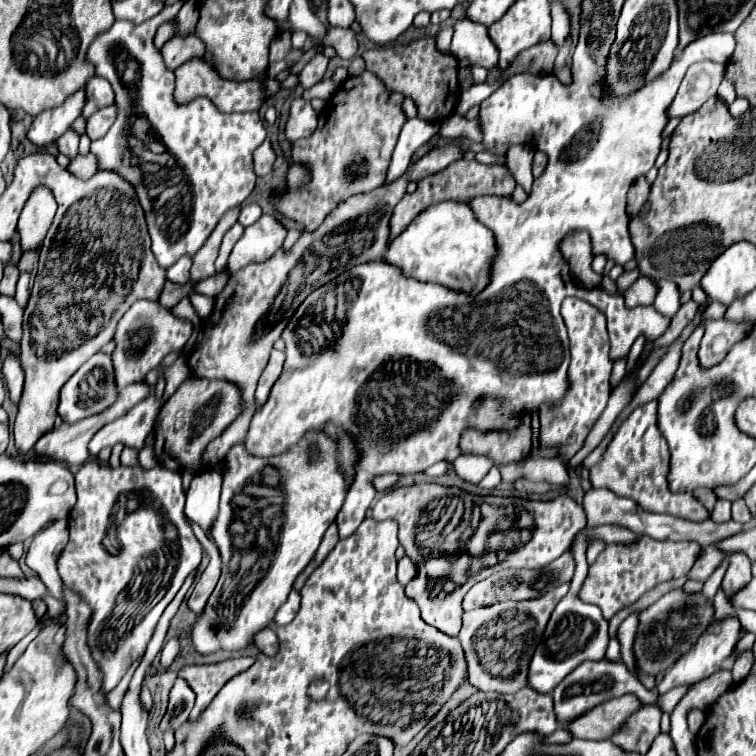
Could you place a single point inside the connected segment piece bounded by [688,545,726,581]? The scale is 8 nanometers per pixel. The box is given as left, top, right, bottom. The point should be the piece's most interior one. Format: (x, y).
(708, 559)

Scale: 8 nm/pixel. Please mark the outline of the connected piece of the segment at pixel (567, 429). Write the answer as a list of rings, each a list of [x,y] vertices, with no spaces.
[[[566,297],[560,307],[564,325],[570,335],[570,353],[572,363],[568,369],[570,387],[564,395],[562,403],[558,403],[554,409],[542,411],[540,421],[540,445],[542,447],[556,447],[560,451],[560,459],[568,461],[576,451],[580,451],[588,431],[596,423],[596,419],[602,415],[608,397],[610,397],[610,371],[612,361],[608,357],[610,343],[608,343],[608,331],[606,331],[606,317],[592,307],[586,301],[580,301],[576,297]]]

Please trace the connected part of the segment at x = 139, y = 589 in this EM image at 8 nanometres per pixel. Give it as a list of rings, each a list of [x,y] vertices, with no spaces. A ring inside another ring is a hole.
[[[88,461],[76,473],[76,495],[78,501],[70,511],[70,543],[58,557],[58,571],[62,583],[70,587],[70,591],[78,591],[92,607],[88,647],[104,673],[104,691],[110,693],[132,661],[144,655],[162,611],[174,599],[184,579],[198,567],[202,545],[194,537],[184,515],[182,477],[162,465],[152,469],[112,469],[98,461]]]

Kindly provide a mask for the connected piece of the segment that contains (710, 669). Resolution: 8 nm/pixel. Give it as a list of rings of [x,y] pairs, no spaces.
[[[726,619],[720,623],[720,633],[714,635],[712,627],[706,629],[706,635],[698,639],[694,651],[688,651],[670,671],[666,671],[664,679],[658,683],[658,695],[664,695],[672,687],[698,683],[710,677],[714,671],[720,671],[722,661],[732,653],[740,635],[738,619]]]

